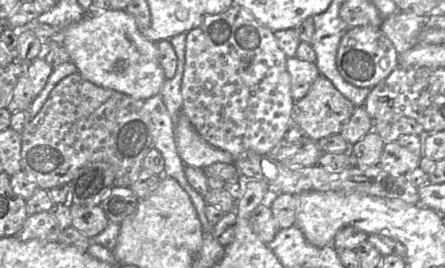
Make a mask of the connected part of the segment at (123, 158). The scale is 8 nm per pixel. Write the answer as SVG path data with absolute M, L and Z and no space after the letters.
M79 72L63 78L50 92L44 105L21 131L21 170L41 189L69 183L76 172L91 162L109 163L115 173L114 186L130 187L142 169L142 161L152 145L151 119L145 112L144 100L96 86Z

